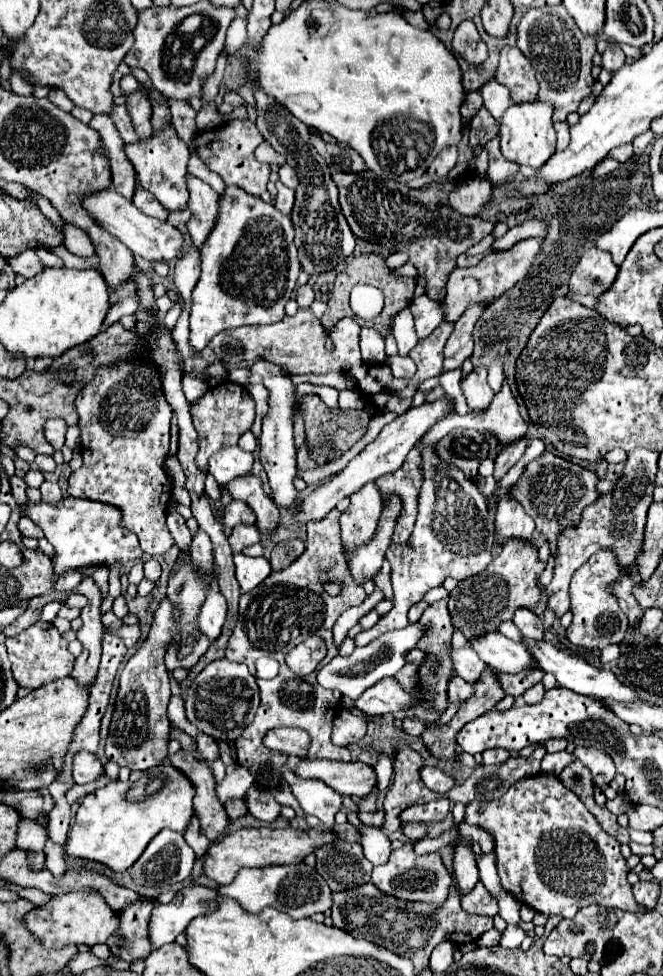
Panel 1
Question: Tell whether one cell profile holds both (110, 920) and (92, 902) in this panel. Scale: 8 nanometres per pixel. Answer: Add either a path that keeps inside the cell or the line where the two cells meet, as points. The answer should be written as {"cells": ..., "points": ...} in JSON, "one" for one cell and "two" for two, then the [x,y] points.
{"cells":"one","points":[[101,911]]}

